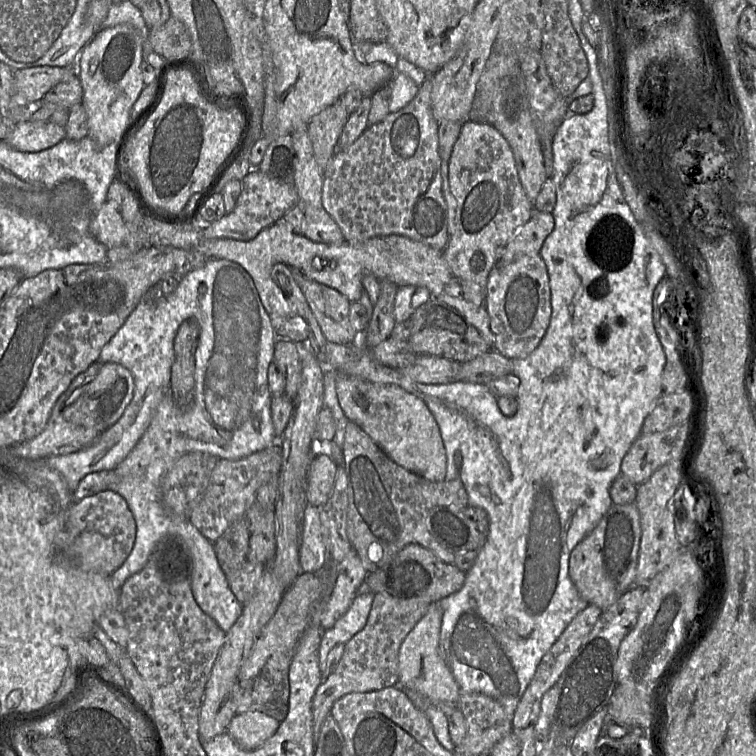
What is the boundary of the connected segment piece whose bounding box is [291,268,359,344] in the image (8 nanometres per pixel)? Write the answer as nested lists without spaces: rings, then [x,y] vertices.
[[[291,268],[294,279],[307,300],[321,330],[329,342],[351,344],[359,335],[351,325],[350,301],[336,289],[307,279]]]

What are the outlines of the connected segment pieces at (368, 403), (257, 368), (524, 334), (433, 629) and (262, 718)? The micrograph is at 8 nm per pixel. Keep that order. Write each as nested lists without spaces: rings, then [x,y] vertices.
[[[339,370],[336,392],[346,417],[360,426],[396,464],[430,481],[445,480],[447,457],[440,429],[420,398],[398,385],[370,382]]]
[[[208,259],[205,265],[179,280],[176,290],[169,296],[147,298],[150,316],[174,320],[176,315],[185,320],[194,318],[200,325],[200,336],[195,352],[194,395],[189,408],[182,409],[168,392],[159,402],[155,413],[129,454],[114,468],[116,480],[107,489],[117,492],[127,502],[136,523],[133,549],[124,563],[113,572],[110,581],[120,591],[125,581],[146,565],[157,544],[166,536],[178,537],[192,560],[191,587],[200,608],[227,633],[243,611],[243,605],[231,591],[227,577],[218,561],[214,543],[205,538],[190,522],[171,512],[163,501],[163,482],[168,470],[184,454],[203,452],[219,459],[237,460],[260,452],[278,439],[271,417],[271,392],[268,368],[274,361],[278,339],[251,275],[238,263],[222,259]]]
[[[527,255],[506,266],[495,267],[488,277],[486,292],[485,306],[495,337],[493,350],[509,359],[528,356],[544,337],[551,317],[551,291],[545,262],[540,255]]]
[[[432,604],[402,642],[398,655],[398,684],[403,689],[419,692],[430,701],[437,700],[458,706],[460,687],[439,650],[442,617],[442,608],[438,604]]]
[[[262,712],[235,714],[227,732],[234,741],[246,750],[261,747],[279,728],[280,722]]]

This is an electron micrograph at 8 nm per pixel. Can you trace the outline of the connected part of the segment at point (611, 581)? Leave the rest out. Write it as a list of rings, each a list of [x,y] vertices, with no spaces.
[[[634,502],[613,504],[598,525],[572,550],[569,577],[589,605],[607,610],[634,586],[641,534],[640,515]]]

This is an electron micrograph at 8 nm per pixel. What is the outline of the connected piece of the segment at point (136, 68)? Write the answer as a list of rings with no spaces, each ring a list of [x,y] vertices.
[[[129,24],[101,28],[80,52],[75,63],[83,87],[83,101],[88,117],[88,135],[98,147],[115,145],[115,153],[122,147],[141,112],[131,116],[132,108],[145,84],[142,79],[143,37]]]

